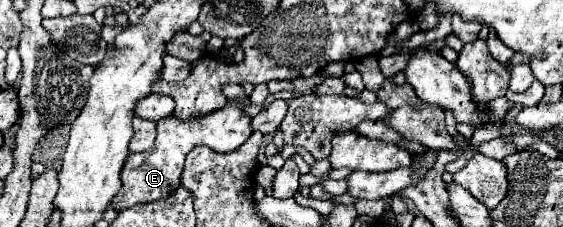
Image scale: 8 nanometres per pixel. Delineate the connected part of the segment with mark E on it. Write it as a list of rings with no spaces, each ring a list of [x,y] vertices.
[[[229,101],[223,109],[191,119],[191,121],[177,121],[175,117],[165,117],[157,123],[157,139],[155,145],[149,151],[143,153],[131,153],[123,165],[121,171],[121,181],[123,187],[113,197],[111,207],[115,211],[123,211],[125,207],[133,207],[137,203],[151,203],[159,199],[167,199],[175,193],[175,189],[181,185],[179,177],[183,171],[183,161],[185,155],[197,147],[197,145],[207,145],[217,153],[231,153],[239,149],[249,135],[253,133],[251,129],[251,117],[243,113],[241,107],[235,105],[235,101]]]

